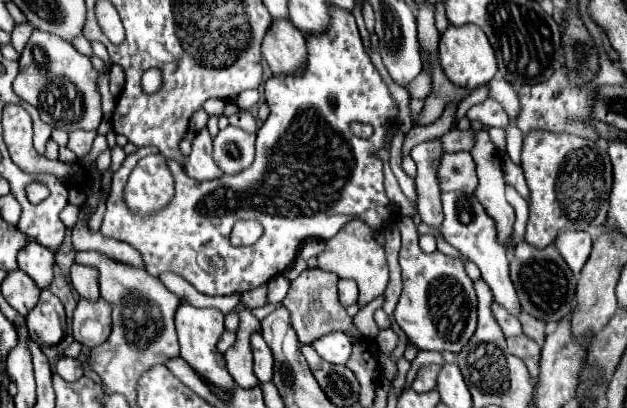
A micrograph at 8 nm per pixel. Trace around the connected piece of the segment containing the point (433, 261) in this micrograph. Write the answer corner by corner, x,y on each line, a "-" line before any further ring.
400,218
398,228
402,234
402,296
396,304
394,318
408,340
420,350
448,350
458,354
476,330
476,294
472,280
466,276
460,258
450,258
438,250
432,254
422,252
412,218

